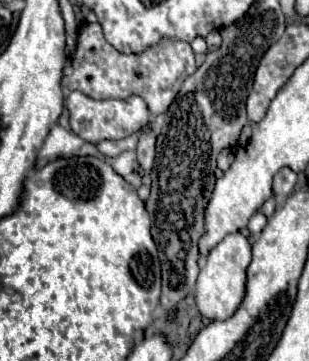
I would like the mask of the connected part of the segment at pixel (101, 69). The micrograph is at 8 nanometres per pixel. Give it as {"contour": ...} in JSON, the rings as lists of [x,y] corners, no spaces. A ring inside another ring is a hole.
{"contour":[[[85,23],[79,31],[77,51],[73,55],[73,73],[63,77],[63,87],[81,91],[91,99],[127,99],[129,95],[139,95],[153,115],[161,115],[169,109],[193,69],[195,53],[185,41],[163,39],[143,55],[123,55],[105,41],[99,23]]]}

